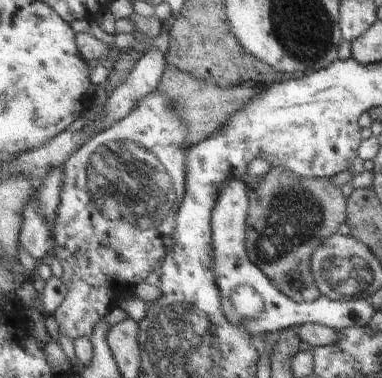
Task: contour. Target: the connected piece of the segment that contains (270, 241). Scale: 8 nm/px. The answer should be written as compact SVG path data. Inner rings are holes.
M272 166L271 169L256 182L249 186L250 210L247 218L248 228L246 236L246 250L250 260L258 265L258 268L272 280L288 298L298 304L314 302L322 297L312 269L314 252L334 234L338 234L338 228L347 222L347 197L342 195L340 186L334 186L331 178L298 178L288 168ZM292 276L300 276L302 292L296 292L292 288Z

